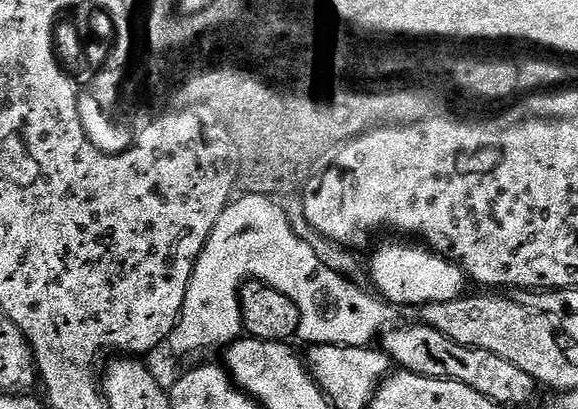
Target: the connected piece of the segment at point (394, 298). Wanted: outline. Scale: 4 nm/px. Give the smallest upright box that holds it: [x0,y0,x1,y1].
[369,241,465,309]

